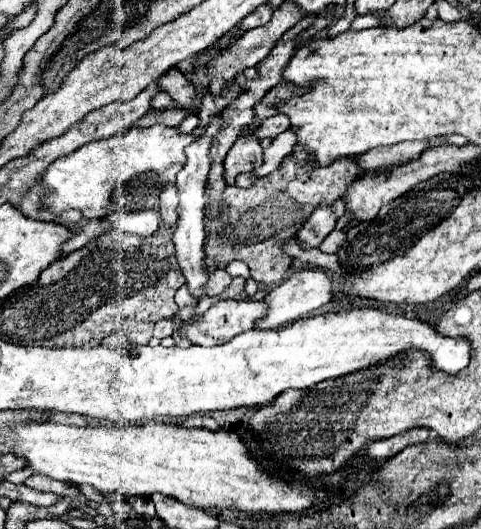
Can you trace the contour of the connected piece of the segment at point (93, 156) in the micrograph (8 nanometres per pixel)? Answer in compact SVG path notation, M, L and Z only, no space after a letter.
M155 124L151 128L139 128L131 126L129 130L111 136L107 140L99 142L89 142L75 150L73 154L67 154L63 158L57 158L47 172L43 174L43 184L51 190L43 198L45 208L51 212L63 212L63 210L81 210L87 220L93 218L105 218L111 212L117 210L127 210L127 212L137 212L137 210L149 210L159 206L159 194L165 184L175 184L175 176L185 166L185 146L195 142L195 134L179 134L177 128L167 128L163 124Z

